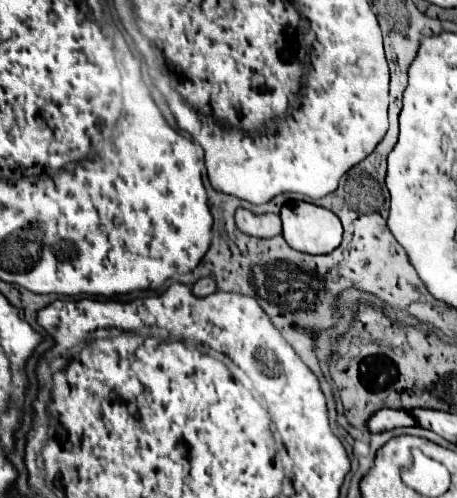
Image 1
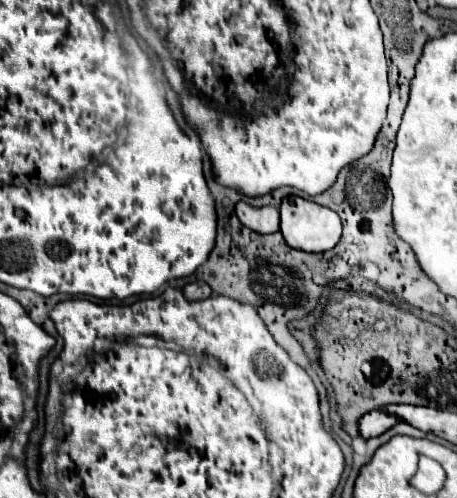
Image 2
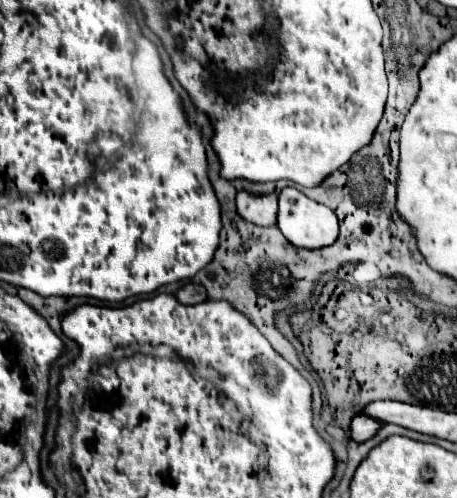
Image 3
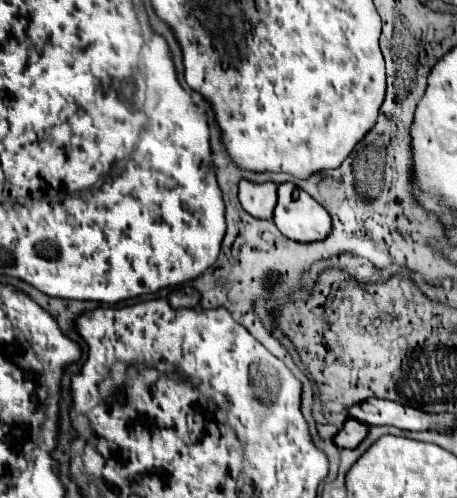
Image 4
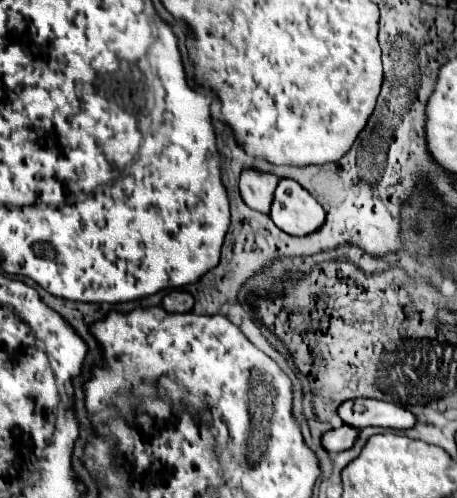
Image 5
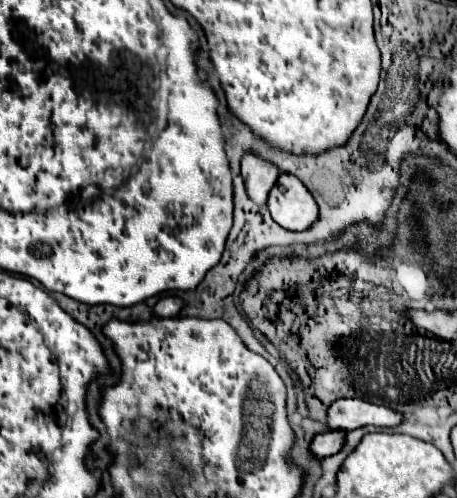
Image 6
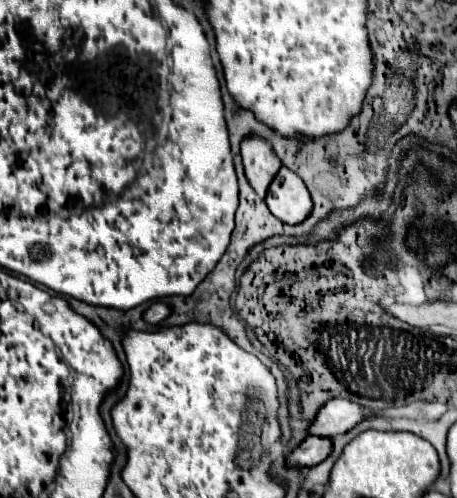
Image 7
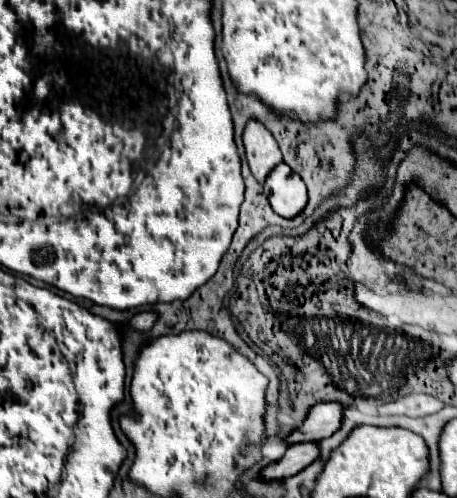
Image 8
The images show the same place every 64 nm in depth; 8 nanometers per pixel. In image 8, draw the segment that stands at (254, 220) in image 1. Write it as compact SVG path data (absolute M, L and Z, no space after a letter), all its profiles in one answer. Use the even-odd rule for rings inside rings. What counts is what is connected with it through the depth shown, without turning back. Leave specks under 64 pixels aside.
M252 118L244 128L244 146L246 146L246 158L250 164L252 174L256 180L264 182L268 172L282 162L282 152L272 136L272 132L260 124L256 118Z

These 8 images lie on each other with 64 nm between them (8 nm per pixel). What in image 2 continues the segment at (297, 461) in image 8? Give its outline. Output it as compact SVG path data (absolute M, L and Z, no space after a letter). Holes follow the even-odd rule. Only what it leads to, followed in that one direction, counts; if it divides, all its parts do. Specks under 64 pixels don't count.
M372 410L368 414L364 414L358 422L358 432L364 440L368 438L374 438L374 436L380 436L384 434L388 428L392 428L396 424L396 416L388 416L386 412L378 412L378 410Z

